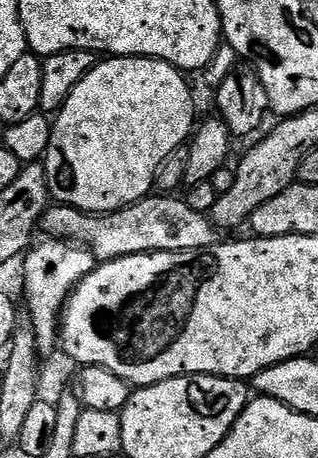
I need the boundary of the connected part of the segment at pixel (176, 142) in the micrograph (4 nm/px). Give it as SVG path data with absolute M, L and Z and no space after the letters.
M138 55L107 57L104 60L104 63L103 60L96 62L93 70L81 81L81 85L77 85L77 89L73 89L73 93L65 101L62 112L54 116L51 124L49 149L43 154L41 160L47 174L47 190L50 198L56 204L75 207L78 211L96 215L105 215L109 211L119 211L122 207L127 207L130 203L135 203L139 199L146 199L148 195L152 194L155 174L161 165L161 161L165 161L165 157L169 157L169 153L173 153L178 147L184 146L190 140L193 128L197 123L197 118L195 119L195 99L191 96L191 87L187 84L188 76L184 72L178 71L173 65L169 65L160 59L145 59Z

